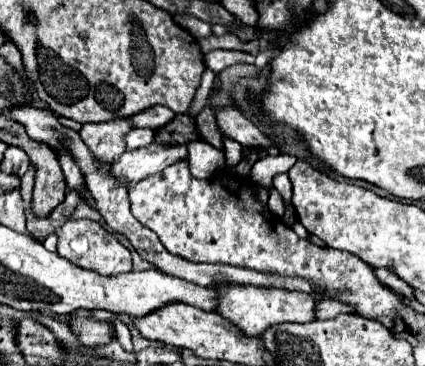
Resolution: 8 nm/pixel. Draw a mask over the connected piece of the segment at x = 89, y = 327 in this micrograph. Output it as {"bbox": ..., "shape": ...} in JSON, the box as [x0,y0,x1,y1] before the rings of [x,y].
{"bbox":[70,310,112,346],"shape":[[[76,310],[74,318],[70,320],[70,326],[74,332],[80,334],[82,344],[94,346],[94,344],[106,344],[108,338],[112,338],[112,332],[106,322],[94,320],[86,310]]]}

